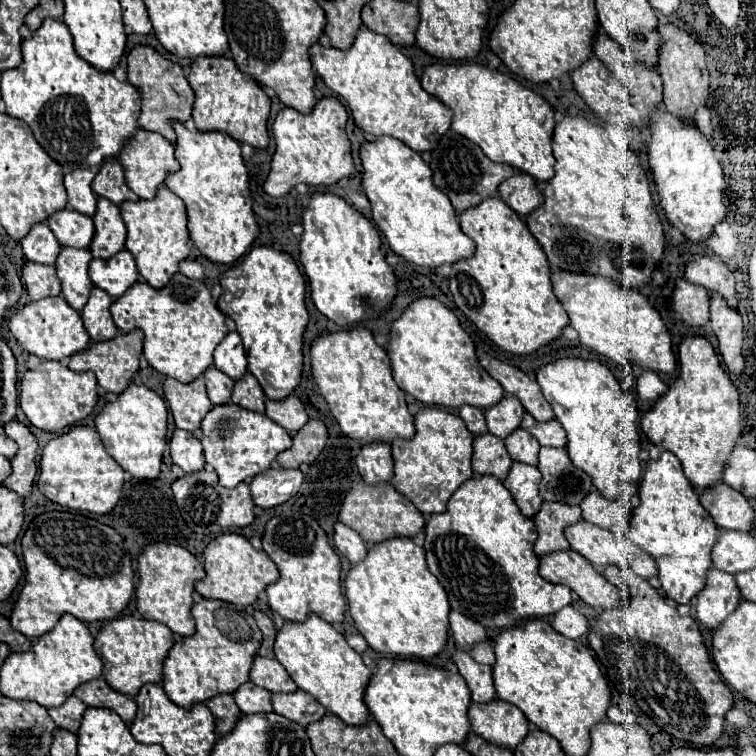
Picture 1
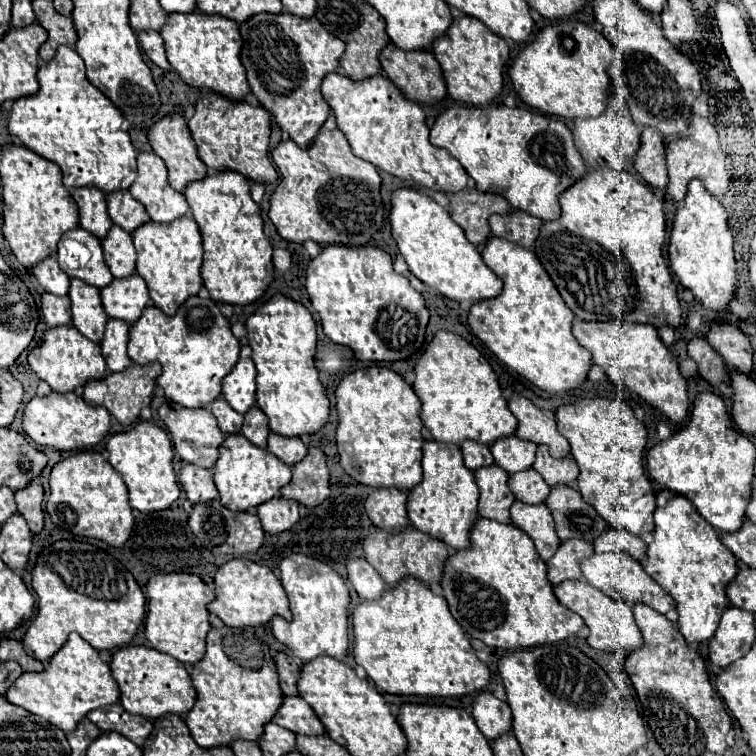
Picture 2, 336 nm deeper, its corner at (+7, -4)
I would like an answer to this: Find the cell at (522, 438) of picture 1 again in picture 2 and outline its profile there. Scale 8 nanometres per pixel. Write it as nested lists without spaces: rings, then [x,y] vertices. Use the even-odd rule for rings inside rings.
[[[533,468],[509,474],[507,484],[509,484],[511,492],[515,494],[515,498],[523,500],[527,504],[541,504],[541,502],[545,502],[547,494],[549,494],[549,486],[543,482],[541,474]]]

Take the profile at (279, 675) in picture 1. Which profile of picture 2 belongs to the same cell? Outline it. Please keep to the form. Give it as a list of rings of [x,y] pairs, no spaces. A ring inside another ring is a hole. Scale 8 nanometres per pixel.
[[[283,696],[273,722],[295,734],[325,734],[325,728],[317,714],[299,696]]]

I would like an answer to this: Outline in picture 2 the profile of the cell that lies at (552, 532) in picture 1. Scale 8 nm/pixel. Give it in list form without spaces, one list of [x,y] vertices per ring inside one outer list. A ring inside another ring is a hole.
[[[579,538],[561,540],[557,552],[547,562],[549,582],[555,586],[563,580],[579,580],[583,576],[579,568],[579,560],[589,554],[593,554],[593,546],[589,542],[579,540]]]

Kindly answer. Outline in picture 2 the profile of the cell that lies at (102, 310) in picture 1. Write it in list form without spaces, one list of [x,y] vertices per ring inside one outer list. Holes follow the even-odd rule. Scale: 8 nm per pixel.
[[[117,318],[107,320],[105,334],[101,340],[101,350],[107,362],[107,368],[111,372],[125,370],[125,366],[131,364],[131,358],[127,356],[127,330],[129,330],[129,324],[125,320],[117,320]]]

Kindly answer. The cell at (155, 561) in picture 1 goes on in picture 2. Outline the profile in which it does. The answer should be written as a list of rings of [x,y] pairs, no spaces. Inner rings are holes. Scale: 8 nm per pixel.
[[[171,572],[155,574],[147,582],[147,616],[145,616],[145,636],[151,646],[165,652],[179,662],[193,664],[201,658],[205,650],[205,636],[211,628],[207,604],[215,598],[213,590],[195,574]]]

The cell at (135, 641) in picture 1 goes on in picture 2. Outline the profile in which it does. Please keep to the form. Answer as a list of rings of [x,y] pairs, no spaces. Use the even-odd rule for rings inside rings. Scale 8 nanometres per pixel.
[[[123,646],[109,662],[111,674],[121,690],[121,704],[129,714],[139,714],[145,718],[159,718],[165,714],[185,716],[193,708],[193,684],[189,682],[189,672],[185,664],[169,654],[157,652],[149,646]]]

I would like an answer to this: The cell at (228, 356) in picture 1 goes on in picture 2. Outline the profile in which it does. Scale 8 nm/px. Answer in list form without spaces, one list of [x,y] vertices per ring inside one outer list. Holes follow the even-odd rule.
[[[239,358],[235,368],[223,378],[223,398],[241,414],[255,404],[255,374],[253,360]]]

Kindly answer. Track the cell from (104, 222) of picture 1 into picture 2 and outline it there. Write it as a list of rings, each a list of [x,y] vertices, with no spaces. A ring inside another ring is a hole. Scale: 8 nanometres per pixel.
[[[113,226],[101,240],[105,264],[115,278],[125,278],[135,272],[135,248],[131,234],[119,226]]]

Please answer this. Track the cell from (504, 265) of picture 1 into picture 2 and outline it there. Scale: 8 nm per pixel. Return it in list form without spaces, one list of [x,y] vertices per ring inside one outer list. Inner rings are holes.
[[[491,236],[481,248],[489,268],[505,282],[503,292],[495,298],[473,302],[467,322],[473,334],[511,370],[533,382],[537,388],[559,394],[577,388],[591,366],[591,354],[573,338],[571,322],[575,314],[565,306],[553,280],[537,256],[505,238]]]

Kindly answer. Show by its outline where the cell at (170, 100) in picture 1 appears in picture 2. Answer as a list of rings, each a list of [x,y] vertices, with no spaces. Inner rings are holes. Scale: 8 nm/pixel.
[[[175,108],[175,112],[167,114],[165,118],[161,118],[159,122],[155,122],[149,130],[147,130],[147,140],[153,148],[153,152],[165,162],[167,170],[169,170],[169,184],[177,190],[183,192],[185,186],[193,180],[201,180],[201,176],[207,174],[205,164],[197,158],[197,148],[195,142],[191,138],[191,132],[187,128],[187,122],[181,114],[181,108]]]

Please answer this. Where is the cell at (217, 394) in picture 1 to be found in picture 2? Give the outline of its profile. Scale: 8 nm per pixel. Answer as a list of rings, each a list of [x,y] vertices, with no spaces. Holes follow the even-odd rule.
[[[215,398],[215,400],[211,402],[211,406],[209,406],[209,408],[211,408],[213,416],[217,418],[219,428],[221,428],[225,434],[235,434],[235,432],[241,432],[243,414],[235,412],[235,410],[227,404],[227,400],[223,400],[223,398]]]

